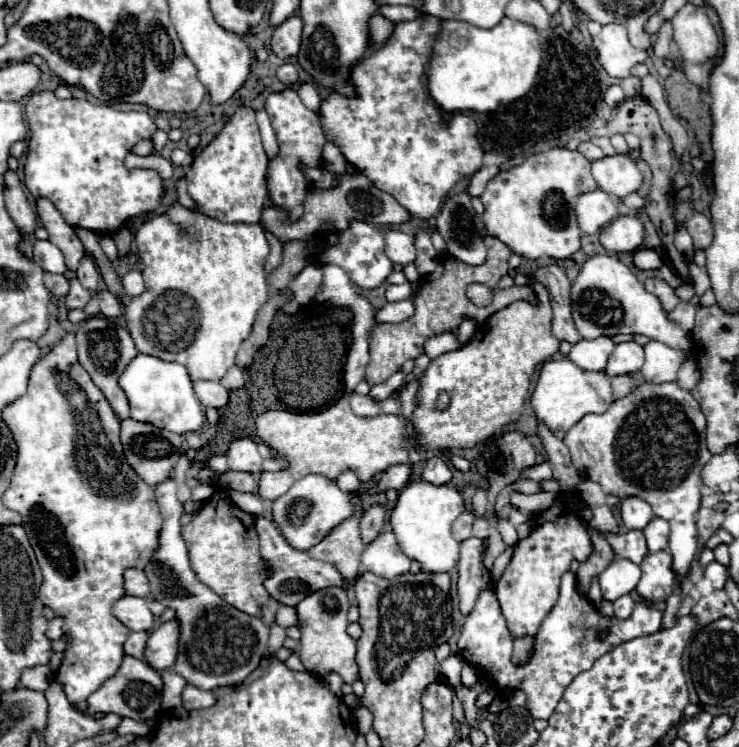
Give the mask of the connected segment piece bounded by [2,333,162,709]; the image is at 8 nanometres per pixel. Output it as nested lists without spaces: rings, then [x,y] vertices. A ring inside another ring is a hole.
[[[72,333],[36,361],[30,371],[26,395],[8,403],[2,409],[2,419],[18,445],[14,477],[2,501],[8,509],[20,513],[22,527],[38,557],[42,569],[42,603],[66,619],[62,629],[72,635],[72,643],[64,651],[64,661],[56,679],[64,685],[68,701],[84,709],[86,697],[94,693],[106,677],[112,677],[122,663],[122,643],[130,629],[126,629],[110,609],[124,595],[124,569],[142,569],[158,547],[162,515],[154,501],[154,489],[146,485],[124,459],[122,445],[118,443],[120,421],[114,417],[100,389],[94,387],[86,369],[78,363]]]

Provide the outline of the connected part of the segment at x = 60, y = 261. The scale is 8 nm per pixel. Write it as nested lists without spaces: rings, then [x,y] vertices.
[[[36,241],[34,243],[34,261],[48,273],[64,273],[64,257],[58,247],[54,247],[50,241]]]

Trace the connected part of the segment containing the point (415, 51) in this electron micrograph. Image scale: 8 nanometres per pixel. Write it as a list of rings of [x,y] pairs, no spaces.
[[[420,13],[420,15],[418,15],[416,19],[412,19],[412,21],[400,21],[400,23],[396,23],[396,25],[394,25],[394,31],[392,31],[392,35],[388,37],[388,41],[384,43],[384,47],[372,51],[372,53],[370,53],[368,57],[364,57],[358,65],[354,65],[354,69],[352,69],[352,73],[350,73],[350,85],[356,89],[356,95],[354,95],[354,97],[346,97],[346,95],[342,95],[342,93],[338,93],[338,91],[332,91],[326,99],[322,99],[320,111],[318,111],[320,125],[322,125],[322,131],[324,131],[326,139],[328,139],[330,143],[334,143],[334,145],[342,151],[342,155],[346,157],[346,161],[352,163],[360,173],[364,173],[366,177],[370,177],[370,181],[374,181],[374,185],[378,185],[378,189],[390,193],[404,209],[410,211],[412,217],[420,217],[420,219],[428,219],[428,217],[436,215],[436,213],[440,211],[440,207],[442,207],[444,197],[448,195],[448,191],[450,191],[456,183],[460,183],[464,177],[470,177],[472,173],[476,173],[476,171],[482,167],[482,157],[484,157],[482,147],[480,147],[480,143],[478,143],[478,139],[476,139],[476,131],[478,131],[478,129],[476,129],[474,119],[468,117],[468,115],[464,115],[464,113],[454,113],[454,115],[448,117],[448,119],[442,117],[440,111],[438,111],[438,107],[436,107],[436,103],[430,99],[430,95],[426,93],[426,89],[424,89],[424,85],[422,85],[422,77],[424,77],[426,65],[428,65],[428,61],[430,61],[430,57],[432,57],[432,47],[434,47],[438,29],[440,29],[440,19],[438,19],[438,17],[432,17],[432,15],[424,15],[424,13]]]

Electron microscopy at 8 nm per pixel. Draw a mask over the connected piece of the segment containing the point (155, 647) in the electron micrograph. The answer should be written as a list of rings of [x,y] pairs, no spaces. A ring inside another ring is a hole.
[[[172,619],[168,623],[162,623],[156,631],[150,633],[144,649],[144,661],[152,669],[162,673],[166,669],[172,669],[176,651],[178,651],[178,623]]]

